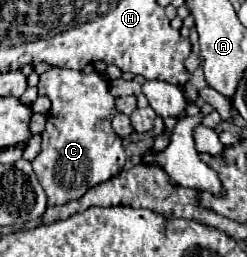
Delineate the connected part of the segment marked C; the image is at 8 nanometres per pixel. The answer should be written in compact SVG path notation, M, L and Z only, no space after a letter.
M52 67L40 75L38 95L46 95L52 103L46 113L46 129L42 131L42 151L32 167L48 195L48 205L62 205L80 199L90 187L118 175L126 155L122 139L112 129L112 117L118 113L110 95L108 77L98 71L82 73Z

